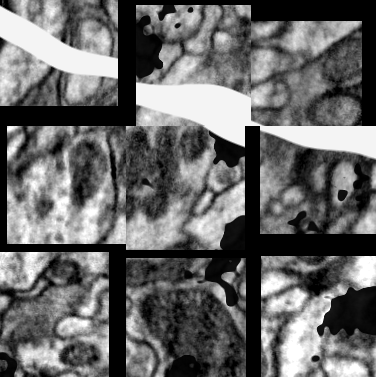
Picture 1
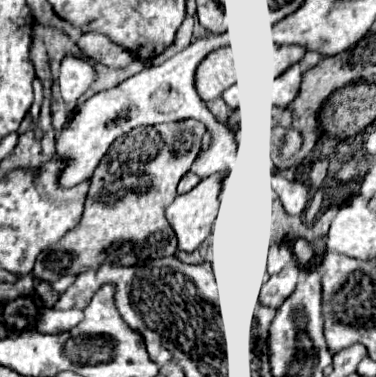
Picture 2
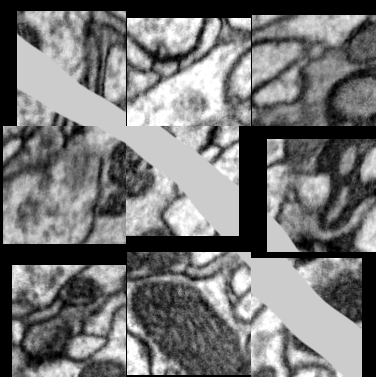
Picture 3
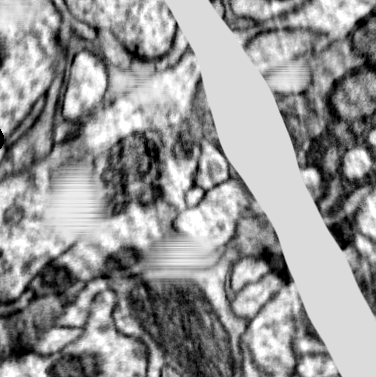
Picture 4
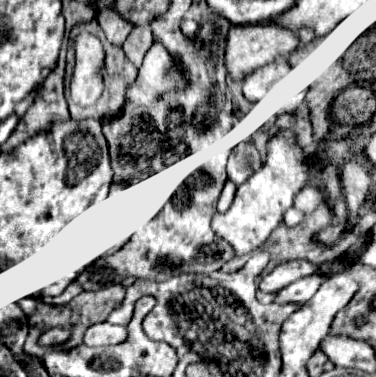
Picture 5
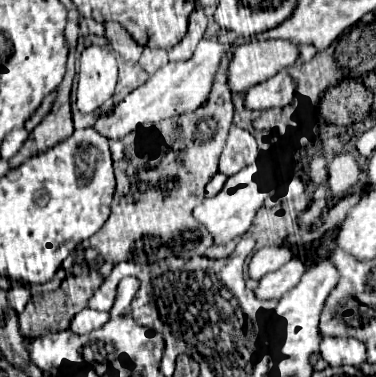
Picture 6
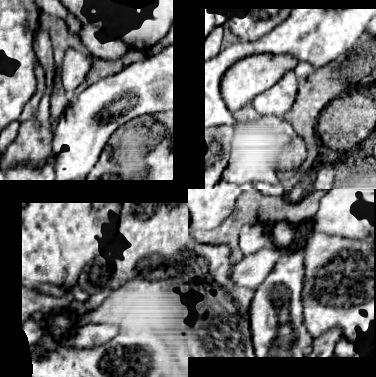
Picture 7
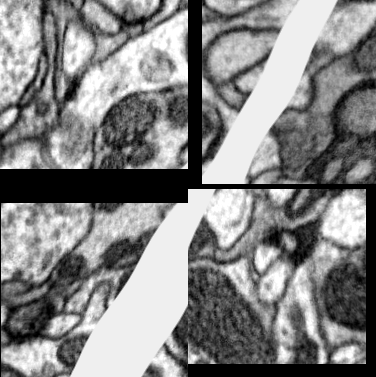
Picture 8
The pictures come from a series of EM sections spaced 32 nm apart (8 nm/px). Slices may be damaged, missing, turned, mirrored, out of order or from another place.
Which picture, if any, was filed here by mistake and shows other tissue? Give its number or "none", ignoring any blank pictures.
none

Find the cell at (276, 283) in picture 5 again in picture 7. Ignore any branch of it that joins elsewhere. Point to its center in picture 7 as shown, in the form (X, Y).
(253, 238)

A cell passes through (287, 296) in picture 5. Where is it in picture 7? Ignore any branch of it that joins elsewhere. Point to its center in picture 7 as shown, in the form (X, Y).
(253, 270)

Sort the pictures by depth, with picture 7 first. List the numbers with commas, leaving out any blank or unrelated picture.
7, 2, 8, 3, 4, 6, 1, 5

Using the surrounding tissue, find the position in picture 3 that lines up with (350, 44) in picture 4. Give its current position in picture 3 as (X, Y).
(348, 50)

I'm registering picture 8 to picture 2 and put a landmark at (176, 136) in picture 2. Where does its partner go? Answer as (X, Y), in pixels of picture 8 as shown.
(171, 104)

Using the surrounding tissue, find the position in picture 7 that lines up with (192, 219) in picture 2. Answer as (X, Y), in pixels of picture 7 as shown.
(214, 197)

